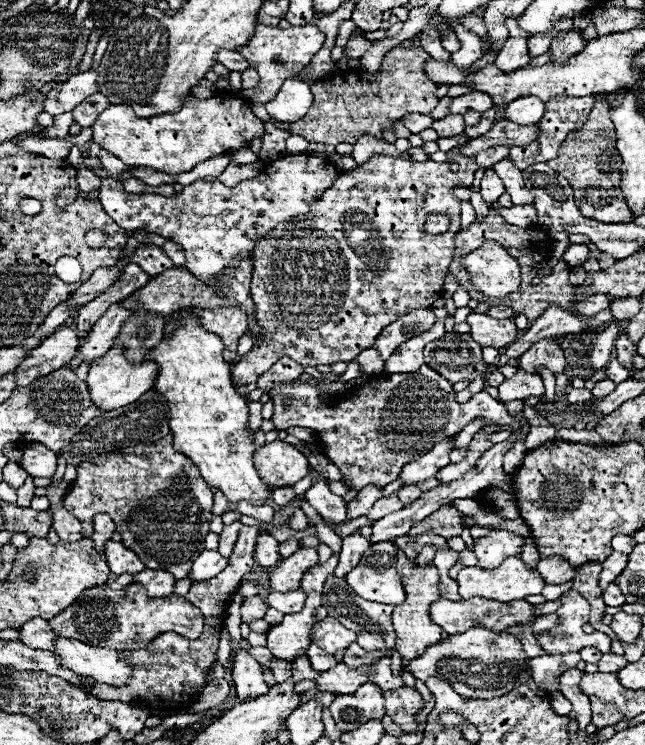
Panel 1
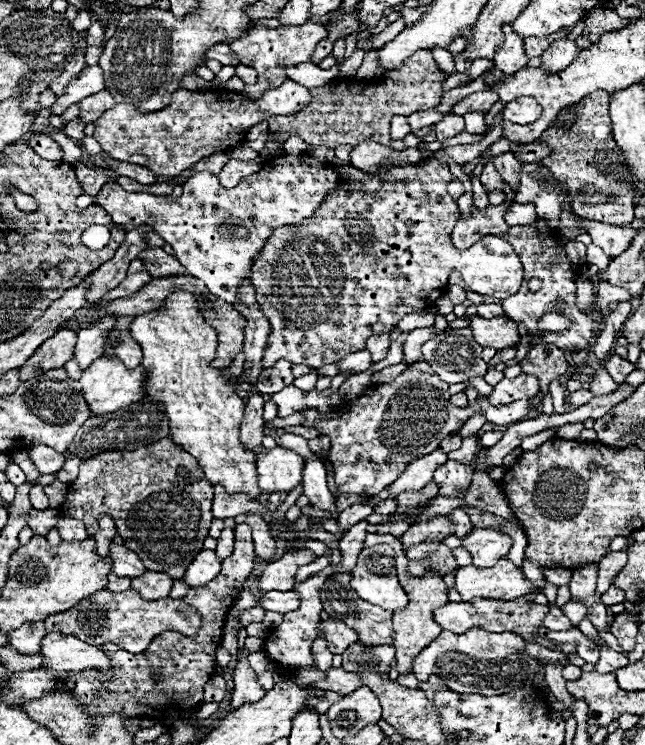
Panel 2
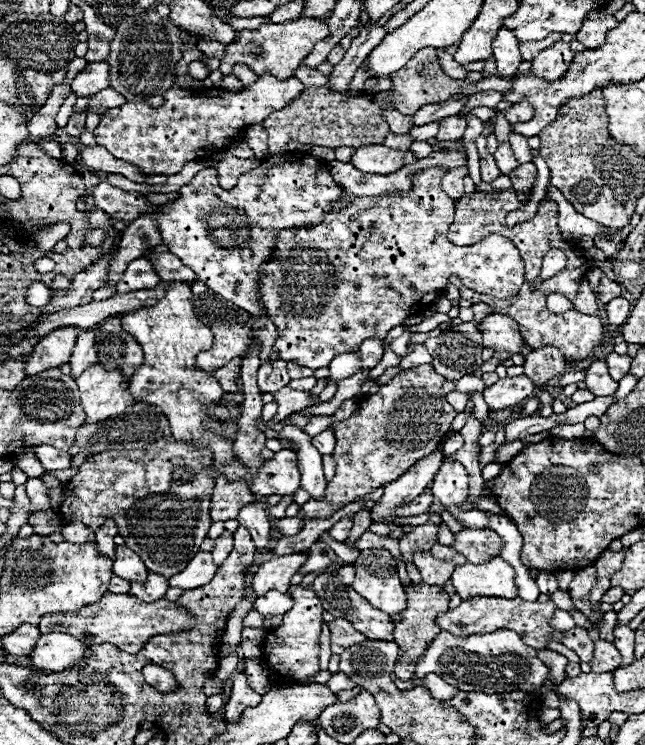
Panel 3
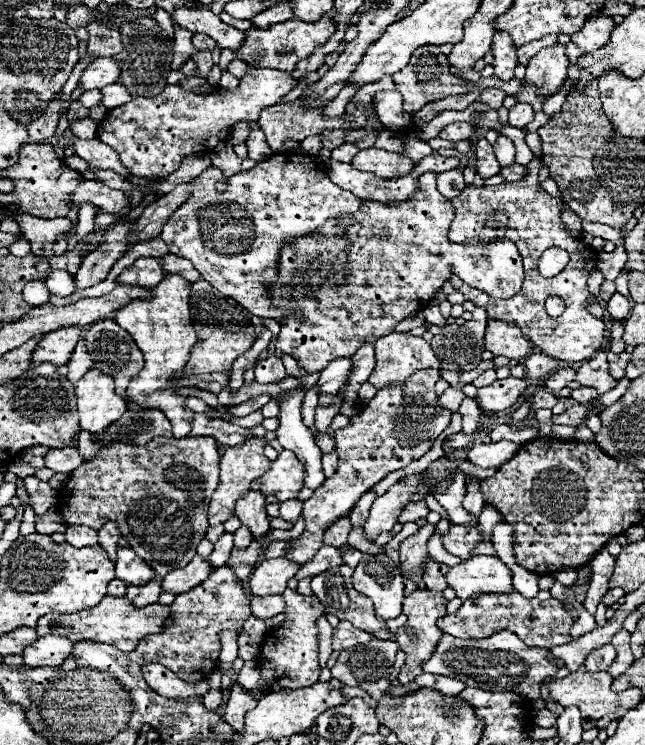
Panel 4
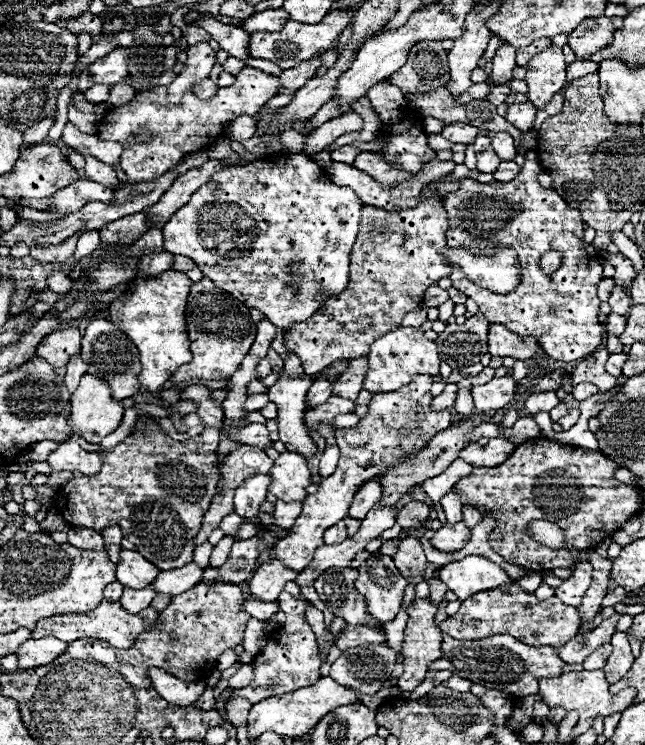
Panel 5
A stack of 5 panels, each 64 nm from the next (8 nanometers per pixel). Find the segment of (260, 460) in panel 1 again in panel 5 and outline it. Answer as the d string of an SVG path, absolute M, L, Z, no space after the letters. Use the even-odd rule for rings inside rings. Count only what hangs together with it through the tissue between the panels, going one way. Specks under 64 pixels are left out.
M296 452L280 454L280 458L274 460L274 466L270 468L268 476L272 478L268 492L274 494L278 500L302 502L306 498L306 486L310 484L310 470L304 456Z

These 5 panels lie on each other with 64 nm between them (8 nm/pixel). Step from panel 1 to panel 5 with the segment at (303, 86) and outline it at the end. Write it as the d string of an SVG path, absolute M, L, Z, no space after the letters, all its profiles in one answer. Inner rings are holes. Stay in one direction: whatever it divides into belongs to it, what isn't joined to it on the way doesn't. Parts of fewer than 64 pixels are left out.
M196 44L188 48L188 60L180 76L168 84L154 88L150 92L140 92L126 106L108 110L102 122L98 124L98 136L108 142L124 144L124 152L120 156L122 170L126 174L128 184L138 184L146 180L156 180L158 176L172 170L186 154L204 150L202 146L214 144L222 132L224 124L236 120L238 116L256 116L256 112L268 104L280 90L278 76L262 72L258 68L246 66L236 76L236 84L230 88L220 88L216 96L210 100L200 100L192 92L192 84L208 78L208 72L216 64L214 50L208 44ZM144 128L152 134L150 142L134 142L132 134L138 134Z

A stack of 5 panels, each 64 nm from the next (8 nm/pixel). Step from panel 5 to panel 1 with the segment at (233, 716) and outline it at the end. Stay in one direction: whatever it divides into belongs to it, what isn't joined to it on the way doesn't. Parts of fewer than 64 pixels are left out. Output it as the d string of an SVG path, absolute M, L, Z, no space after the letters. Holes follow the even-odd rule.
M234 648L232 656L232 680L236 686L236 698L252 700L268 692L264 672L258 660L246 648Z

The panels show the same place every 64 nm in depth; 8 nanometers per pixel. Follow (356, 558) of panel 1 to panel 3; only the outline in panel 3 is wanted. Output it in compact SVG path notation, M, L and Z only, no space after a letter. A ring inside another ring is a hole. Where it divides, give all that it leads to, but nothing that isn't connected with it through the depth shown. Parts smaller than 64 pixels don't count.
M360 510L360 512L356 514L356 518L354 518L354 526L352 526L348 538L344 540L344 544L346 544L348 548L356 548L356 540L360 538L360 534L364 534L364 532L368 530L370 524L372 524L370 512L368 512L368 510Z

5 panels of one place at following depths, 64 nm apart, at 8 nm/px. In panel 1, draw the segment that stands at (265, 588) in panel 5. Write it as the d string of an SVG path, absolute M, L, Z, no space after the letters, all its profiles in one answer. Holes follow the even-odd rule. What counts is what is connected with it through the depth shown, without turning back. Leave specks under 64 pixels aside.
M298 548L290 558L282 560L272 572L268 586L276 592L288 592L300 588L302 574L318 564L318 552L314 548Z

